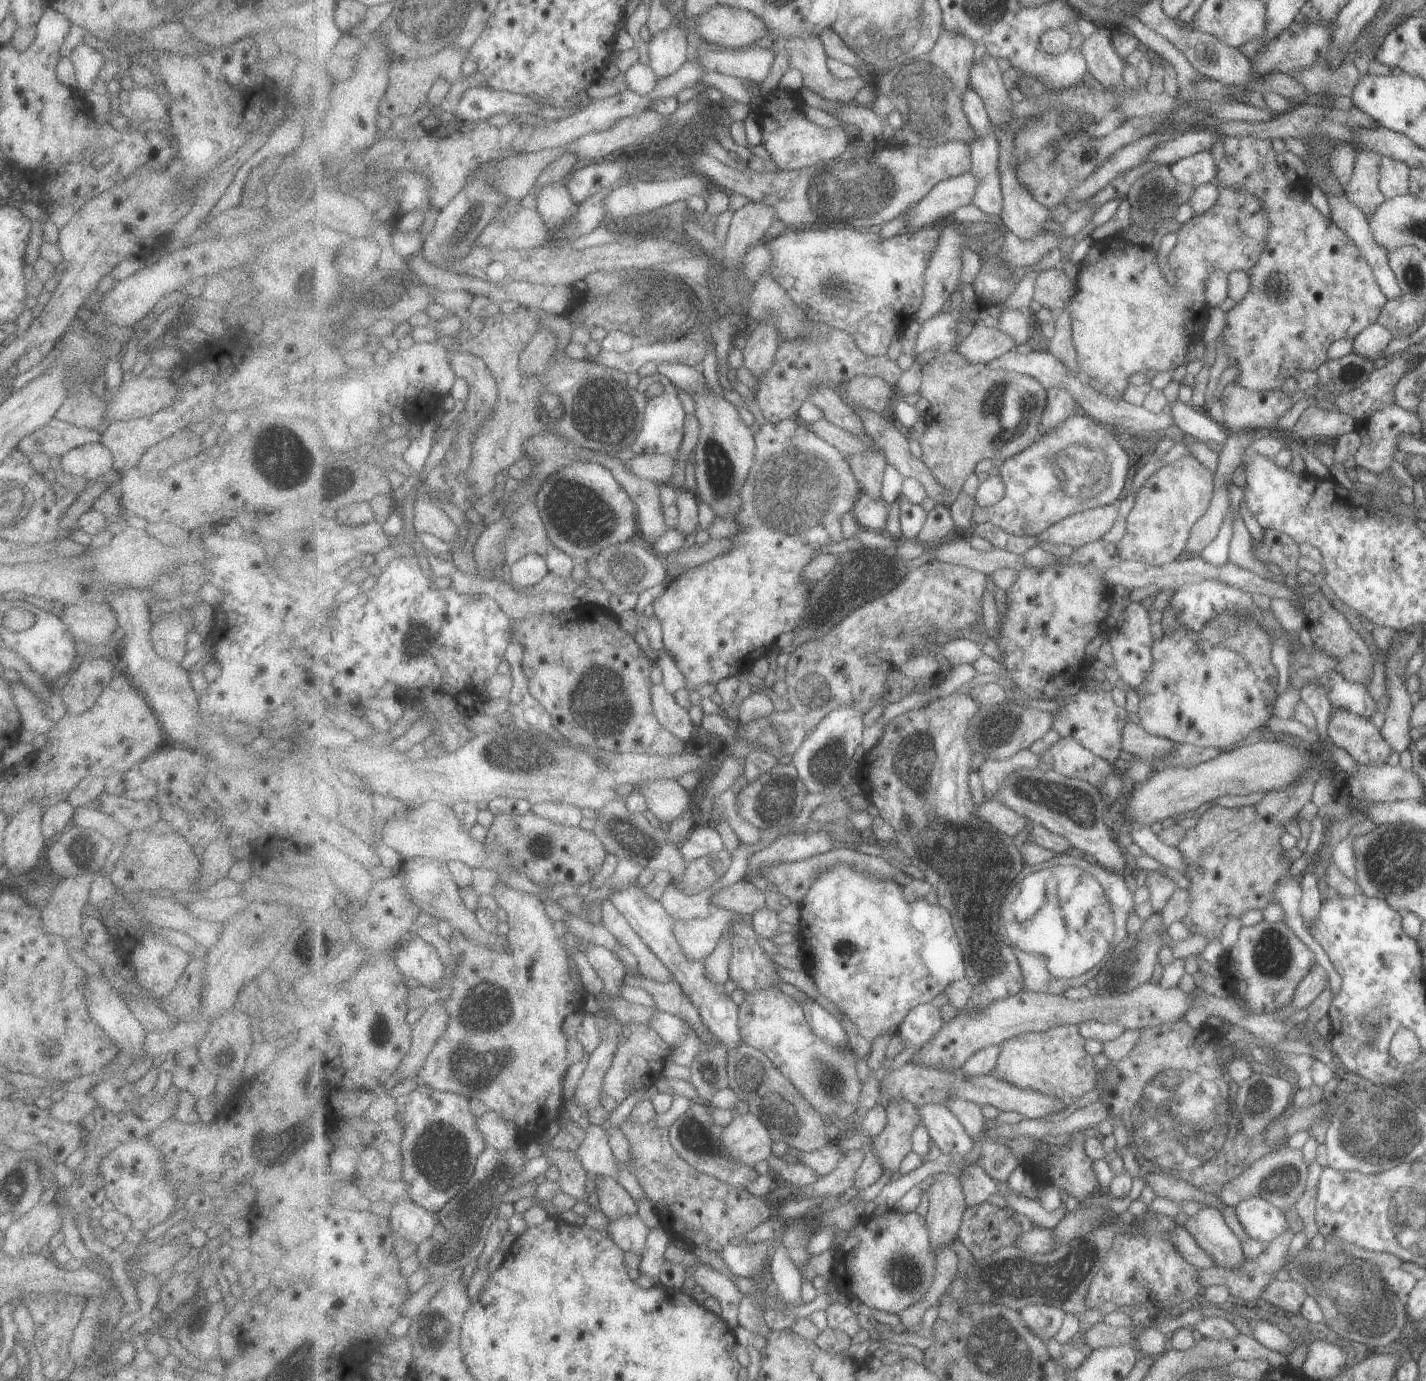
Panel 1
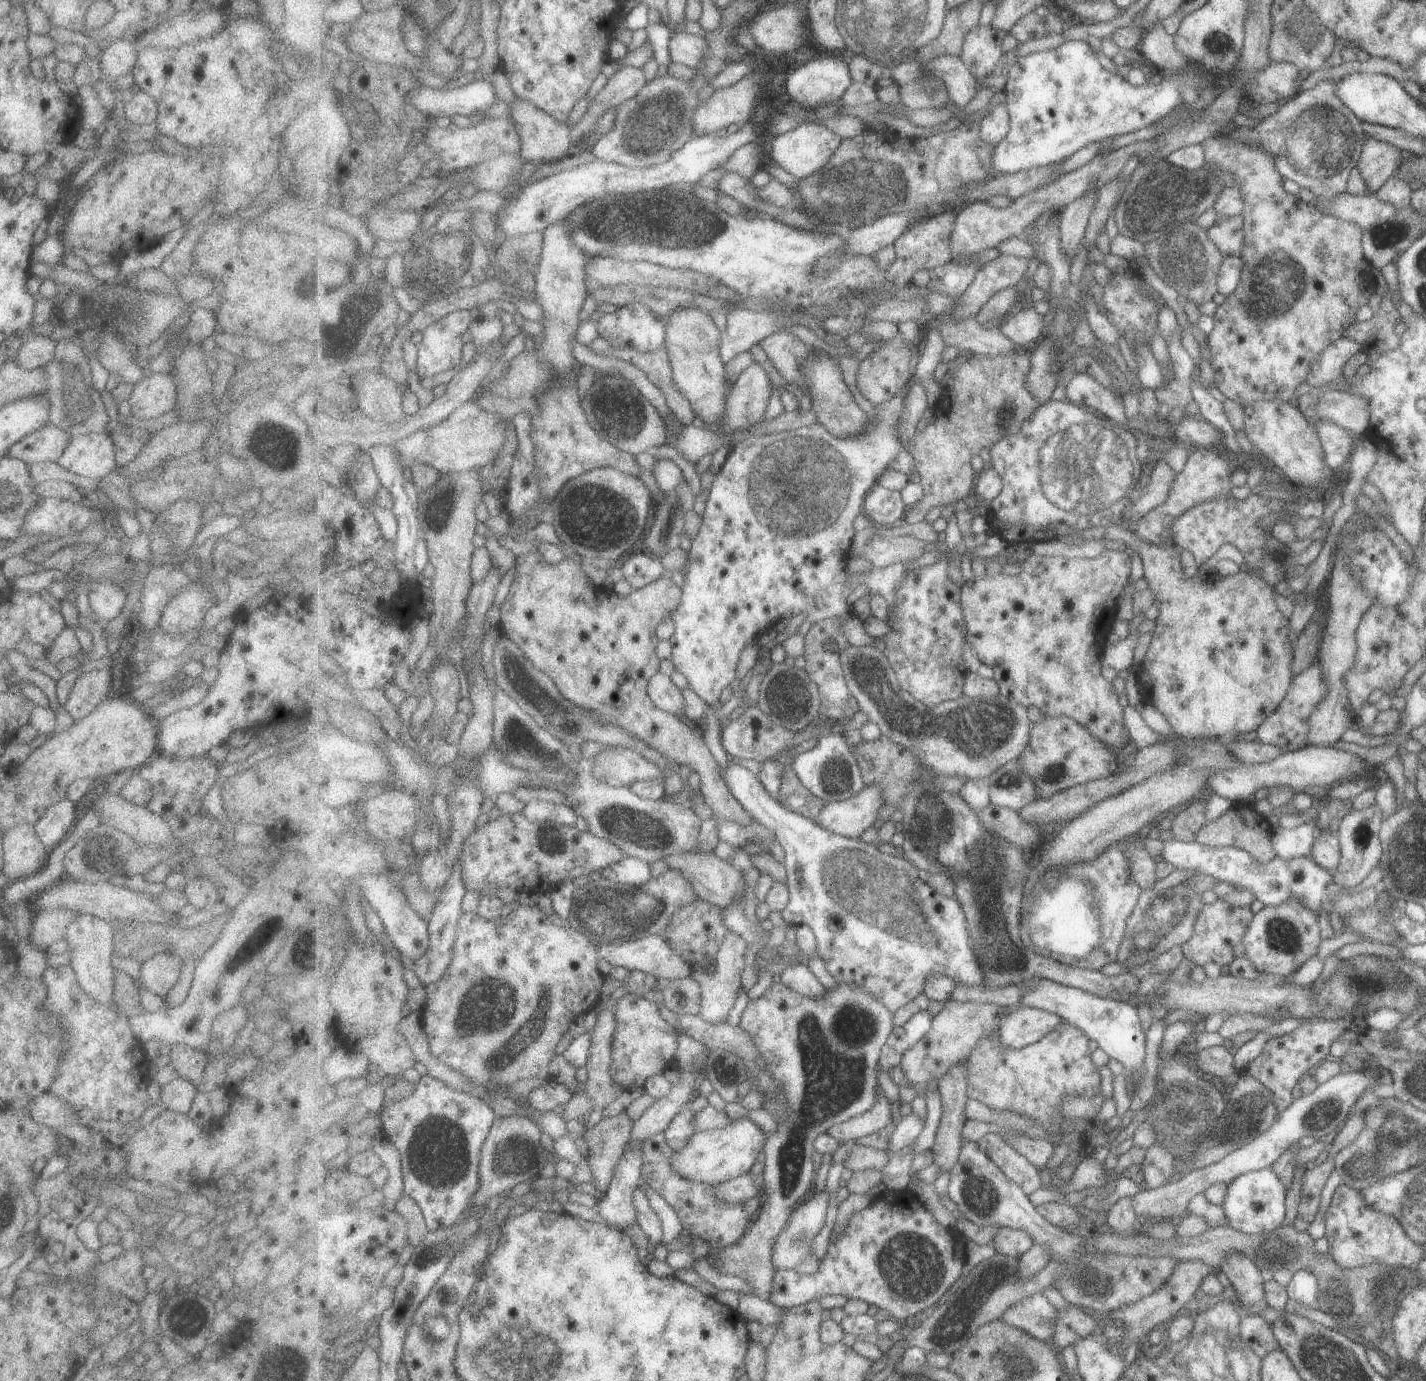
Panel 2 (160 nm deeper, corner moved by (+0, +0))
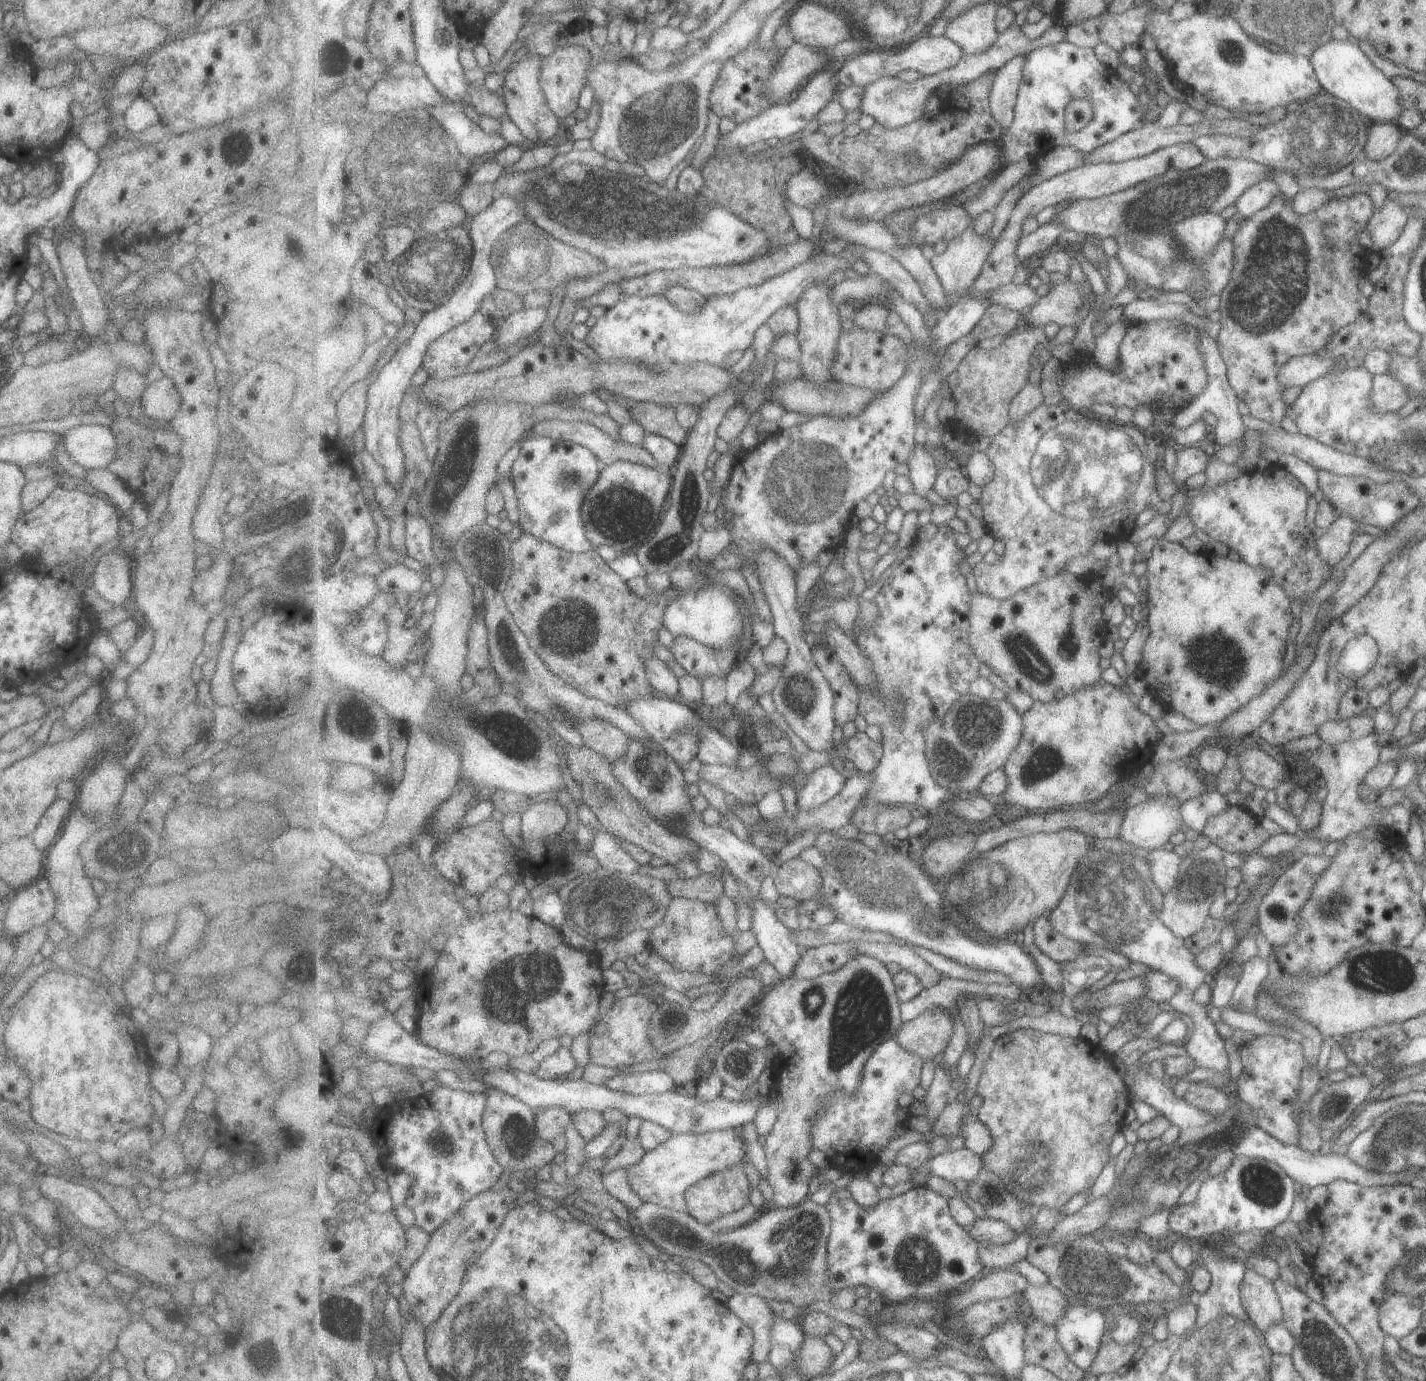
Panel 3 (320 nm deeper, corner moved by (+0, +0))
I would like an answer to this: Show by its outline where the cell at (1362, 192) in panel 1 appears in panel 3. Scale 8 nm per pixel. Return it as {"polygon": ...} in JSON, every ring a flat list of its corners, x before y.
{"polygon":[[1397,122,1372,123,1364,148,1366,158,1373,161,1386,158,1391,152,1396,150,1404,135,1405,129]]}

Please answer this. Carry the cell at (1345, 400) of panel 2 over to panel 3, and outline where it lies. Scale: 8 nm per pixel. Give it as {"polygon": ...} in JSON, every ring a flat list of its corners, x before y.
{"polygon":[[1394,374,1374,375,1372,388,1369,405,1375,413,1399,412,1409,403,1407,388]]}

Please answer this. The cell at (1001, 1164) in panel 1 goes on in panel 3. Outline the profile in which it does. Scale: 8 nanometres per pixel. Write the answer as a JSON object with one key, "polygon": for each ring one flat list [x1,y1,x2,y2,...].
{"polygon":[[971,1113,965,1116,961,1124,961,1141,982,1158,994,1146,995,1138,991,1128,979,1117]]}

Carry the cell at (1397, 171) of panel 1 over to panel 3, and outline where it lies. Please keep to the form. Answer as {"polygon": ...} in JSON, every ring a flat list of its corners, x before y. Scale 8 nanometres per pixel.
{"polygon":[[1387,197,1386,204,1379,211,1374,212,1367,224,1375,257,1382,256,1382,250,1396,242,1407,220,1406,207,1400,206]]}

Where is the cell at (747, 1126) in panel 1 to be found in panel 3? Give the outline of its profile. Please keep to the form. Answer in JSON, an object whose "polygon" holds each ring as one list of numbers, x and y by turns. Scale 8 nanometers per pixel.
{"polygon":[[742,1128,724,1129,721,1131,708,1131,707,1133,682,1133,674,1135,656,1149,647,1151,641,1161,628,1167,629,1179,634,1190,645,1203,656,1203,663,1207,670,1207,677,1211,689,1212,687,1192,690,1187,698,1184,704,1177,724,1169,733,1169,747,1161,748,1146,744,1140]]}

